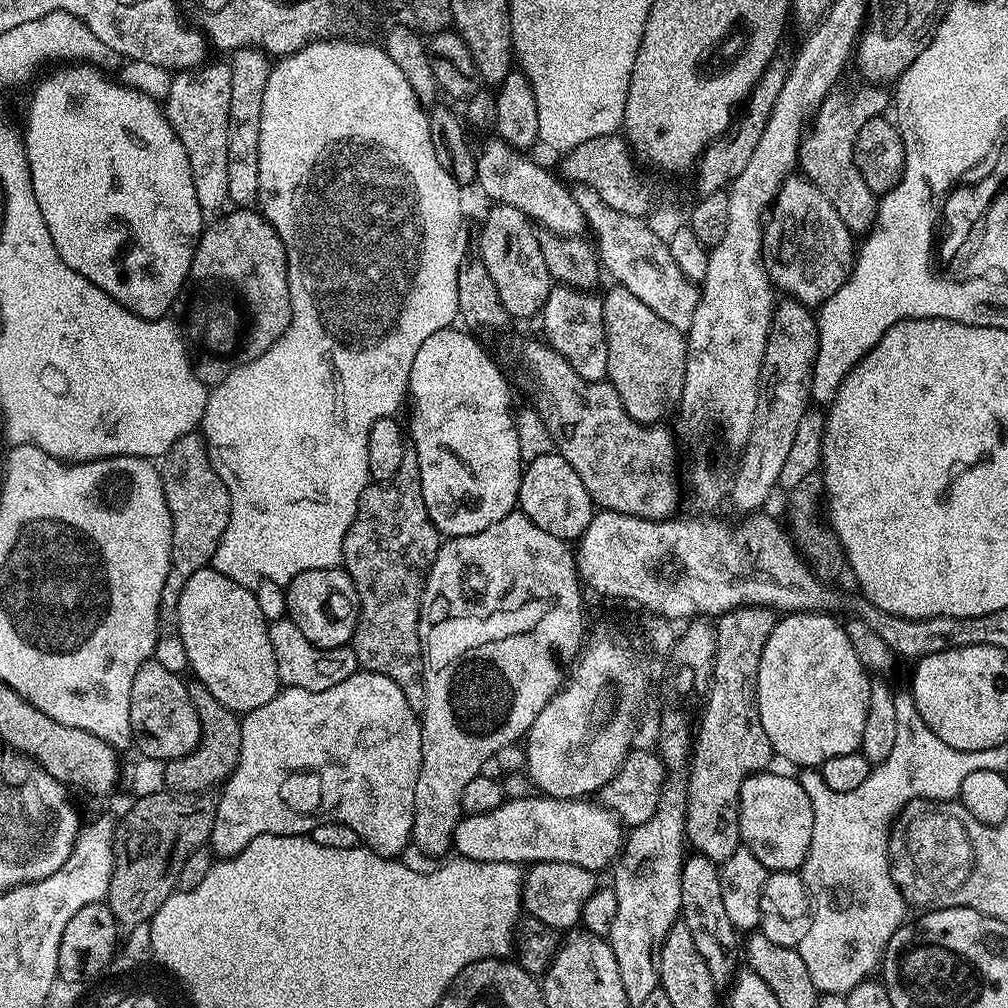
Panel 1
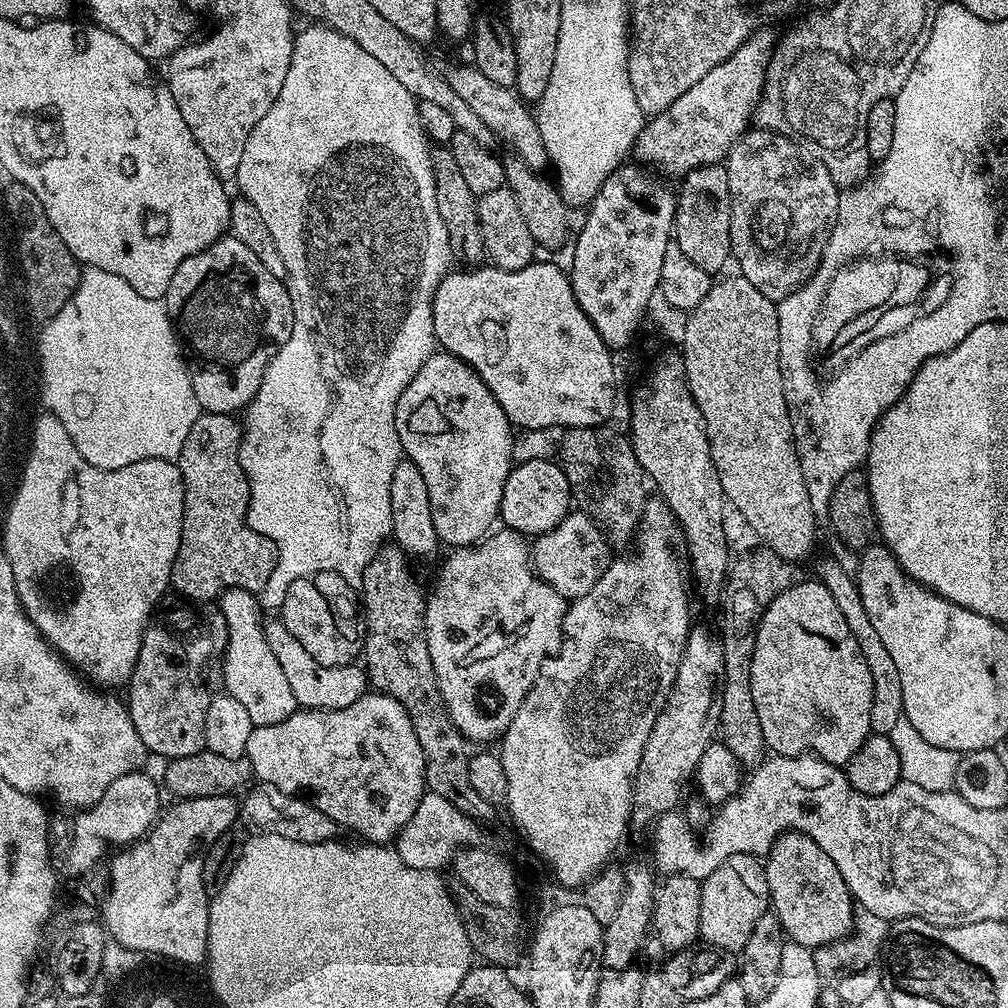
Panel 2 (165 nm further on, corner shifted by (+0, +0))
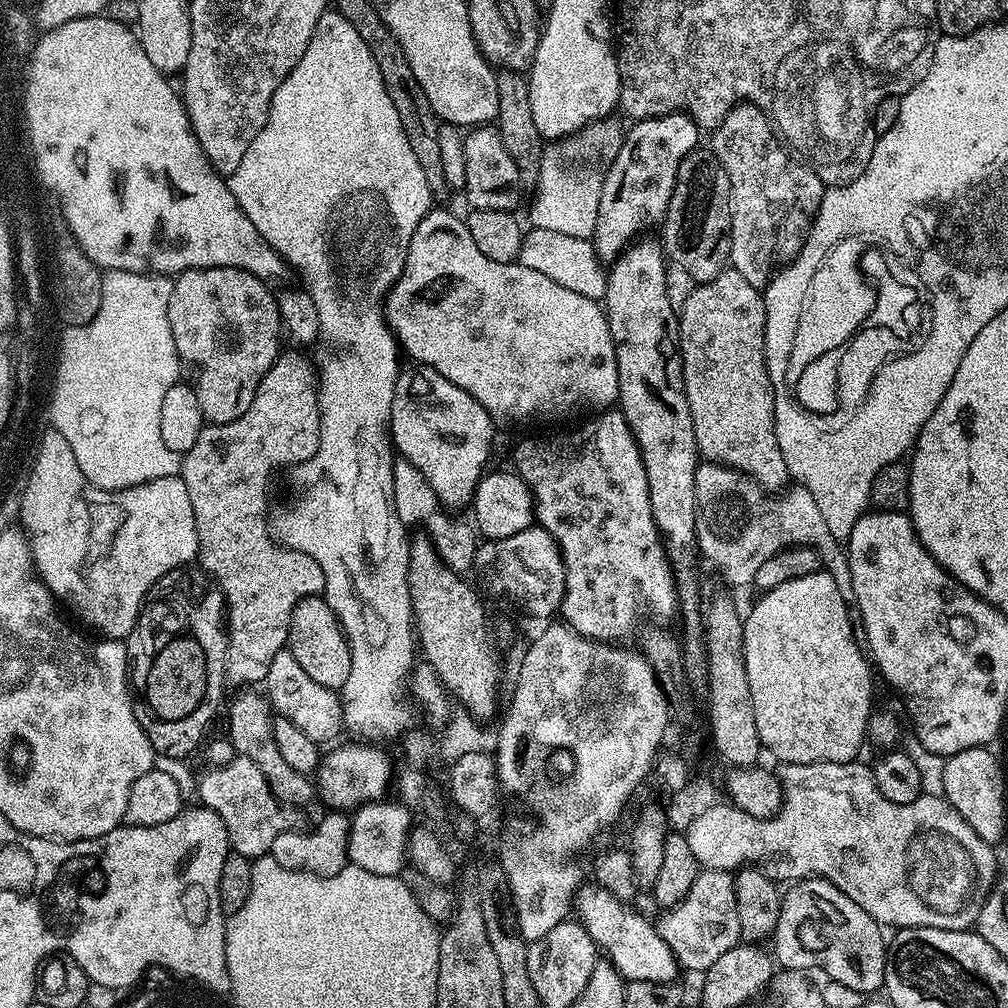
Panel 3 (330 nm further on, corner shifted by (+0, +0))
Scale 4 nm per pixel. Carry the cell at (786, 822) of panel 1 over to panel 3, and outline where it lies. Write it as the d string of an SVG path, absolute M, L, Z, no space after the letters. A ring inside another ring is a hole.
M809 878L793 883L789 892L783 893L780 902L780 913L776 919L776 928L772 931L770 937L771 955L774 957L775 963L786 970L803 970L802 968L821 968L825 972L825 977L834 982L842 982L842 986L850 986L850 990L858 990L861 994L876 994L884 987L884 958L886 955L886 936L883 936L882 926L874 918L870 918L870 914L866 914L866 910L862 910L862 906L858 906L858 902L854 902L854 898L850 898L842 890L838 890L838 886L834 886L830 881L823 878Z

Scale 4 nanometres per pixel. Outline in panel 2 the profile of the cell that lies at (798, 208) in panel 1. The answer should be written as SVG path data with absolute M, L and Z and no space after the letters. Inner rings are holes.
M754 132L741 136L726 157L732 195L732 256L740 267L739 275L754 282L766 298L779 302L804 287L820 263L840 192L820 160L813 159L812 165L804 161L805 153L800 153L795 139Z

